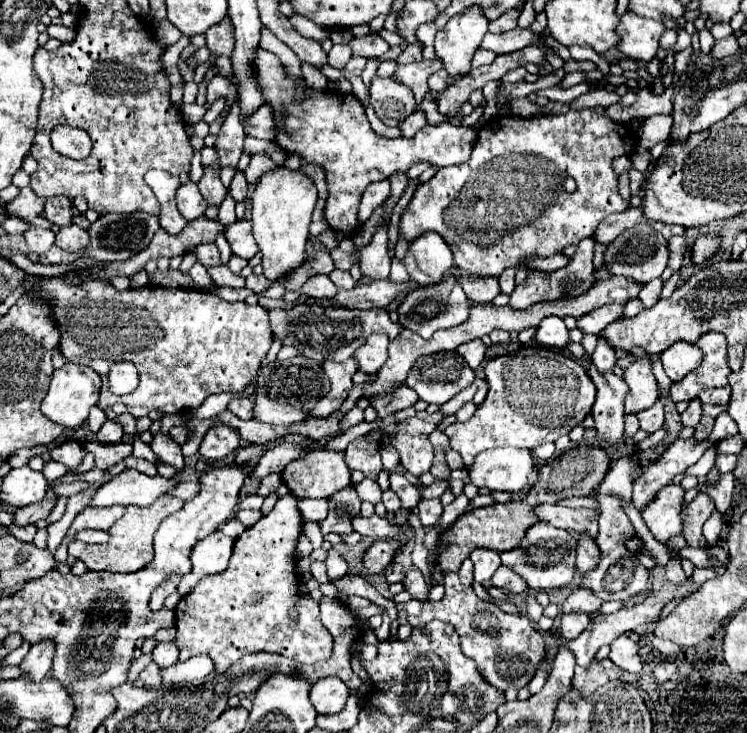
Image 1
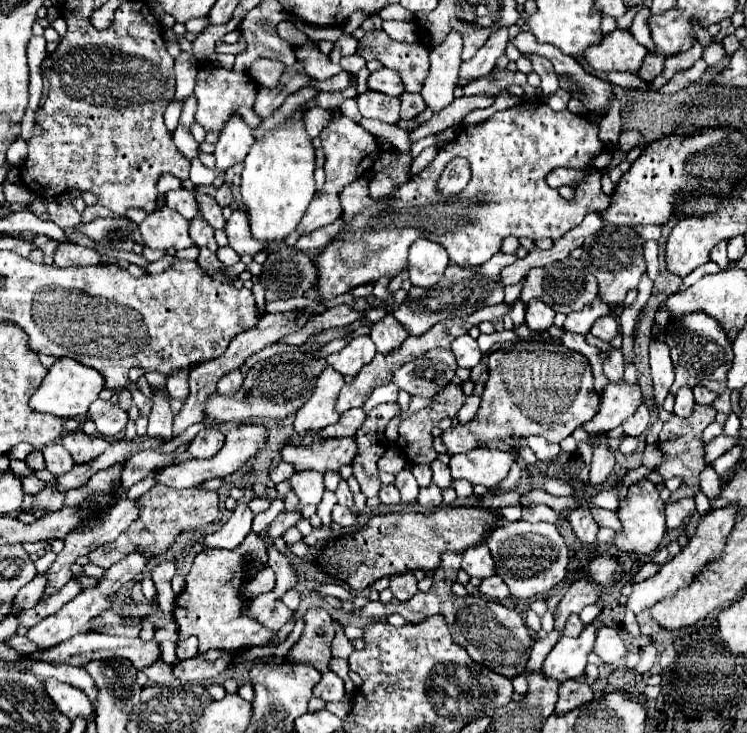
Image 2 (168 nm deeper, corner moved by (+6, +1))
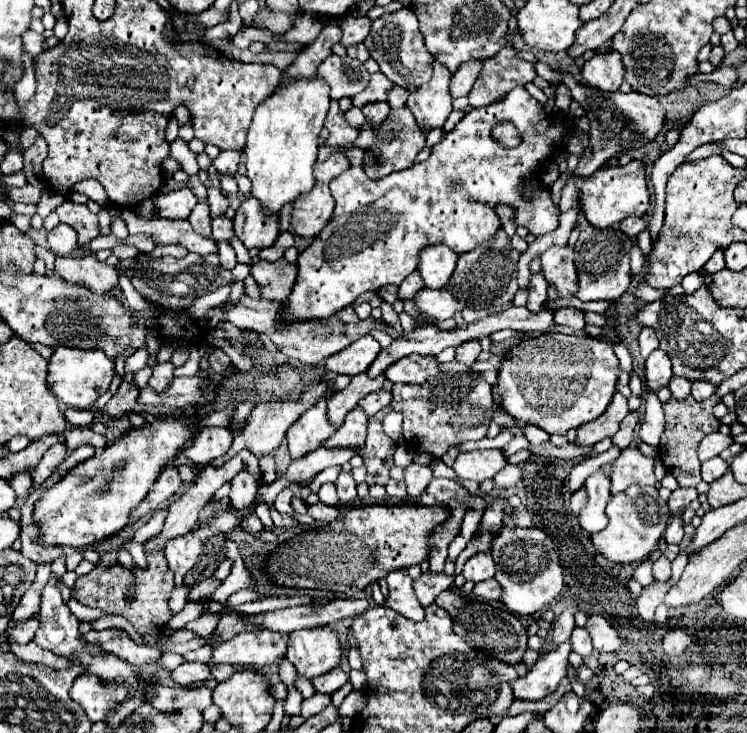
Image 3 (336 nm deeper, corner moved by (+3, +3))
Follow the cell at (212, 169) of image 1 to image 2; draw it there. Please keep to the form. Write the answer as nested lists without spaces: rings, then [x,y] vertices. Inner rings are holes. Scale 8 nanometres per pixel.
[[[195,193],[197,195],[197,203],[201,209],[201,215],[207,219],[207,223],[213,229],[223,229],[225,227],[225,219],[221,215],[221,207],[217,205],[217,201],[205,193]]]

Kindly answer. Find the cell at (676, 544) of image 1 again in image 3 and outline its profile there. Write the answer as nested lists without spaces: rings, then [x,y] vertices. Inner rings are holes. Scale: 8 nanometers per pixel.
[[[676,489],[676,491],[672,491],[672,495],[668,499],[670,513],[680,513],[682,509],[686,509],[696,499],[698,499],[698,491],[696,489]]]

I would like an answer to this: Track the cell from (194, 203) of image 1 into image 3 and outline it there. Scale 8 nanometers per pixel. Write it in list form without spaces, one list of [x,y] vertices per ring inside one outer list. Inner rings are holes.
[[[188,187],[176,189],[166,195],[158,193],[152,197],[152,201],[160,209],[160,215],[168,217],[168,219],[186,219],[190,215],[190,211],[194,209],[194,205],[198,203],[198,199],[194,197],[194,193]]]

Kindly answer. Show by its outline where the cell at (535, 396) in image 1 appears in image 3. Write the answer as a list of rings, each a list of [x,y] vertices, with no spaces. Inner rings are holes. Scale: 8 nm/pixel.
[[[544,333],[536,339],[524,339],[508,351],[502,371],[498,373],[496,391],[500,395],[500,407],[514,419],[522,421],[524,425],[536,425],[548,435],[566,435],[568,429],[576,429],[582,423],[600,417],[616,393],[618,373],[620,365],[608,343],[592,337]]]

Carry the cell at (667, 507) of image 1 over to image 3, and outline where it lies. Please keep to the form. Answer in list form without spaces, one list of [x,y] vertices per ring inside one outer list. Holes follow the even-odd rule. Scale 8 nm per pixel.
[[[630,485],[622,493],[614,495],[608,501],[606,515],[608,515],[608,527],[592,535],[592,543],[602,555],[606,555],[606,559],[614,563],[632,563],[646,559],[652,551],[658,549],[658,541],[662,539],[670,519],[668,505],[664,499],[658,497],[658,489],[642,485]]]

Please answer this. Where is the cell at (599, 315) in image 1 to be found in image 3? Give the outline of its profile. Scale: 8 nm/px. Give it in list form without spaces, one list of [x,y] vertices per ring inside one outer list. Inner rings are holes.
[[[576,307],[558,309],[558,311],[554,313],[554,321],[556,321],[558,325],[572,327],[572,329],[584,329],[584,327],[586,327],[584,311],[582,311],[582,309],[576,309]]]

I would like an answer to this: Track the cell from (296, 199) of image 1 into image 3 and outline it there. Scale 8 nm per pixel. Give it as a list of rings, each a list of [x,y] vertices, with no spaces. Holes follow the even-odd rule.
[[[320,79],[290,81],[284,89],[276,89],[254,113],[248,131],[244,159],[248,179],[252,181],[252,197],[256,197],[268,215],[278,215],[284,205],[294,203],[300,195],[310,193],[316,179],[312,175],[318,155],[318,135],[328,113],[328,87]]]

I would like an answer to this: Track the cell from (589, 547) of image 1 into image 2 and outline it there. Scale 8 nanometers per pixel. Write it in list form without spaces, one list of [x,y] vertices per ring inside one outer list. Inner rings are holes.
[[[581,505],[581,507],[577,507],[575,511],[571,511],[567,519],[569,519],[569,523],[571,523],[571,527],[573,527],[577,539],[579,539],[583,545],[591,547],[591,545],[595,543],[597,531],[599,531],[599,525],[595,523],[591,511],[589,511],[585,505]]]

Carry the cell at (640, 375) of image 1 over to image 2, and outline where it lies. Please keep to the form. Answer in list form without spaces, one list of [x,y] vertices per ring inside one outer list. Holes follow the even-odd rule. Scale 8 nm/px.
[[[607,385],[601,395],[601,409],[599,413],[583,425],[589,435],[595,433],[609,433],[617,425],[621,425],[627,417],[635,413],[635,409],[643,403],[643,395],[639,385]]]

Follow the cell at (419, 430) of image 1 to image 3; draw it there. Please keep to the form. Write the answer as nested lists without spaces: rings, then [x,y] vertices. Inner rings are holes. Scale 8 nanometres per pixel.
[[[458,361],[442,363],[444,371],[436,379],[428,379],[422,385],[396,383],[392,391],[390,407],[404,415],[402,435],[416,453],[426,453],[440,459],[450,447],[464,441],[478,441],[486,435],[492,419],[492,387],[480,379],[480,373],[472,367],[464,367]]]

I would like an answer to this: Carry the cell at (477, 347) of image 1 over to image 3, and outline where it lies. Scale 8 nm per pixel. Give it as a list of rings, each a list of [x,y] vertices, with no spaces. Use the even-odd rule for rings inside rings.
[[[472,339],[468,343],[462,343],[462,345],[456,347],[456,361],[460,361],[460,363],[464,363],[464,365],[470,367],[478,359],[480,351],[482,351],[482,347],[480,347],[480,341],[478,339]]]

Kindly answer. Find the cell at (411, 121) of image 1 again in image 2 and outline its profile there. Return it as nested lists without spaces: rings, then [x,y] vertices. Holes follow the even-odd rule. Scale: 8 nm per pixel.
[[[403,93],[399,97],[401,101],[401,119],[403,121],[411,121],[413,117],[417,117],[421,111],[425,111],[425,101],[419,93]]]

